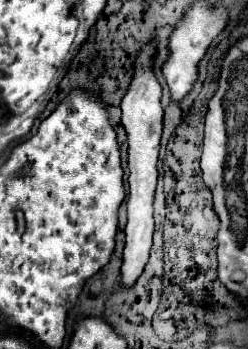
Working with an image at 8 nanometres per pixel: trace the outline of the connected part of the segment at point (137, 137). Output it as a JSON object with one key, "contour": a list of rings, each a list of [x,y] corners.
{"contour":[[[155,41],[147,43],[139,57],[135,59],[135,75],[131,87],[121,103],[123,109],[123,127],[127,131],[129,143],[129,199],[127,199],[127,227],[125,227],[125,251],[123,251],[123,283],[131,287],[135,279],[143,273],[145,263],[149,261],[151,235],[153,235],[153,193],[157,185],[157,155],[161,139],[161,85],[157,83],[151,71],[151,59],[155,55]]]}

